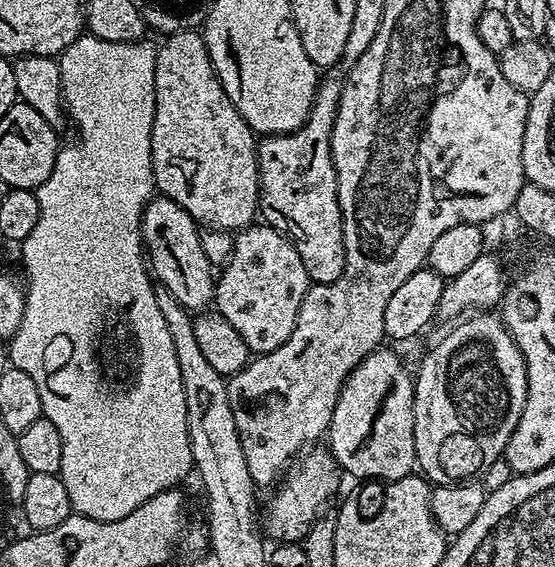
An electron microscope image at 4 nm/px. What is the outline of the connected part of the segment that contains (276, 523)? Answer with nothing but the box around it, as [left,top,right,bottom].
[262,451,342,541]

